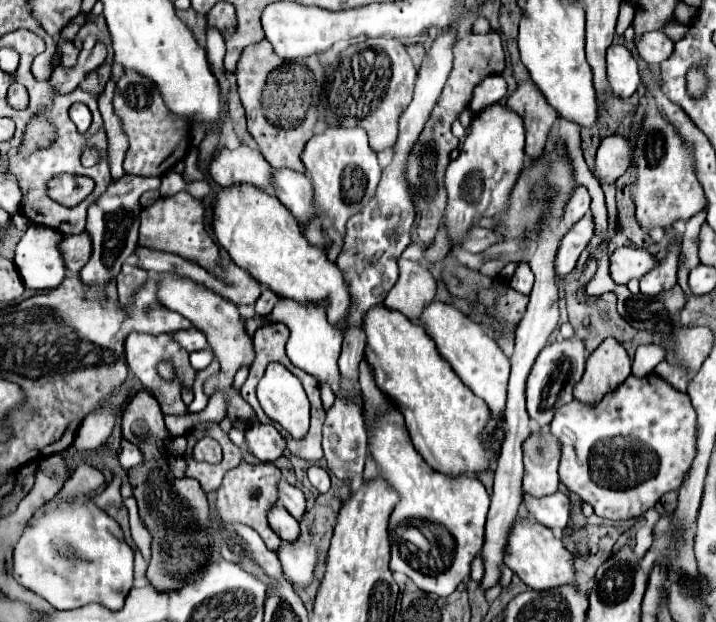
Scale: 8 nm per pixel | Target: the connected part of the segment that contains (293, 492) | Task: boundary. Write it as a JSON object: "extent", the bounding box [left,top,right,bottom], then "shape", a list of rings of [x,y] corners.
{"extent":[279,480,305,520],"shape":[[[281,480],[279,484],[279,502],[287,508],[289,514],[293,514],[295,520],[301,520],[305,514],[305,496],[299,488],[287,484],[285,480]]]}

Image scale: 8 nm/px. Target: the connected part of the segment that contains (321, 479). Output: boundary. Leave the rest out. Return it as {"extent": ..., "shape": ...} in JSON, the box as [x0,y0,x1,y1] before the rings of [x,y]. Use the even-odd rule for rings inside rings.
{"extent":[309,466,329,494],"shape":[[[311,466],[309,468],[309,480],[321,494],[325,494],[329,490],[329,474],[327,474],[327,470],[323,470],[319,466]]]}

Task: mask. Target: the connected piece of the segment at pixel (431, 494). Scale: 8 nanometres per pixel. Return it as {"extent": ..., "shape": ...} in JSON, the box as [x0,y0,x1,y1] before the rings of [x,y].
{"extent":[367,402,489,596],"shape":[[[389,402],[389,408],[385,410],[385,416],[381,416],[381,420],[377,420],[377,424],[373,424],[373,432],[369,430],[367,438],[369,438],[367,440],[369,452],[371,452],[373,460],[377,462],[377,466],[381,468],[379,474],[399,494],[399,502],[395,504],[391,518],[389,518],[389,528],[395,528],[403,520],[431,520],[431,522],[445,526],[451,532],[451,536],[455,538],[455,546],[457,546],[453,564],[449,568],[451,572],[445,572],[445,576],[443,574],[425,576],[425,574],[413,570],[399,556],[397,544],[391,544],[391,572],[407,574],[423,592],[437,594],[437,596],[449,596],[469,576],[471,560],[477,556],[477,552],[481,552],[481,546],[483,546],[485,518],[487,518],[487,510],[489,510],[489,494],[487,494],[485,486],[475,476],[473,478],[469,478],[469,476],[453,478],[453,476],[435,472],[423,460],[423,456],[419,456],[419,452],[413,448],[409,432],[403,422],[403,416],[401,416],[399,408],[391,402]]]}

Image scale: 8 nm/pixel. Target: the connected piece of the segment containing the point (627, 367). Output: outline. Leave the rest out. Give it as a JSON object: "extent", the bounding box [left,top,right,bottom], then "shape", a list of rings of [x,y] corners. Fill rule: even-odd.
{"extent":[575,340,631,404],"shape":[[[605,340],[589,358],[585,376],[577,382],[575,398],[583,404],[597,404],[601,398],[615,390],[631,374],[631,360],[621,342]]]}

